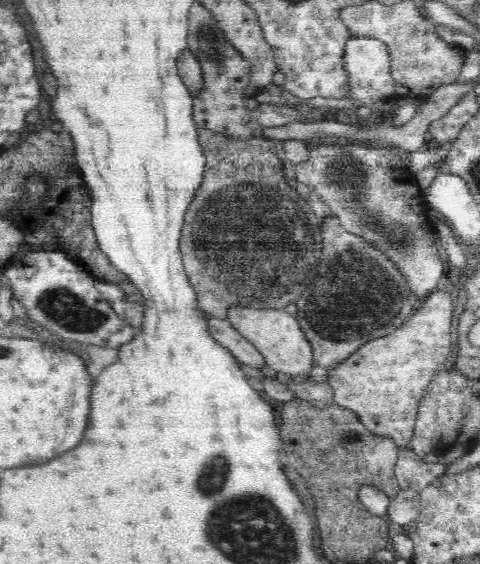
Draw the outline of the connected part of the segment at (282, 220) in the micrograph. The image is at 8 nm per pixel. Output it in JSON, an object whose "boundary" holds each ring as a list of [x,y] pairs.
{"boundary":[[[198,130],[197,139],[205,158],[205,169],[203,181],[185,214],[179,251],[188,280],[198,298],[199,309],[208,317],[222,320],[227,320],[227,310],[233,306],[283,309],[286,304],[300,298],[300,294],[310,286],[310,278],[318,272],[317,267],[322,262],[321,220],[310,214],[312,210],[306,197],[299,195],[287,183],[283,175],[284,158],[282,154],[276,154],[276,147],[270,139],[252,136],[249,140],[238,140],[210,130]]]}

